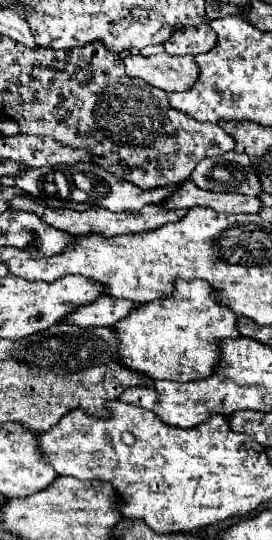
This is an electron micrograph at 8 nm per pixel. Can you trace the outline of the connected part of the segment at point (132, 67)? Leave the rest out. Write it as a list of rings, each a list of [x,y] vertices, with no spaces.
[[[166,52],[148,58],[126,56],[124,66],[128,76],[138,76],[166,92],[186,92],[200,72],[194,56],[170,56]]]

